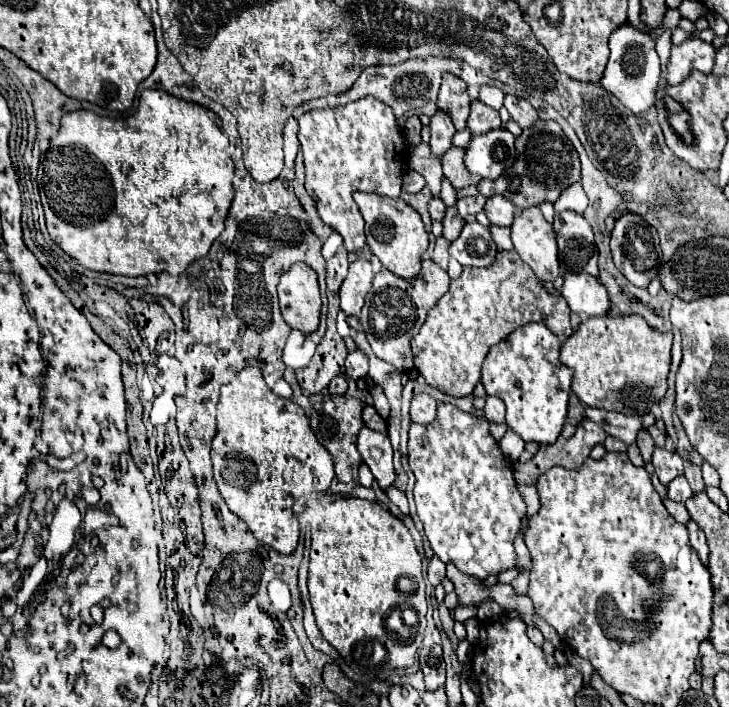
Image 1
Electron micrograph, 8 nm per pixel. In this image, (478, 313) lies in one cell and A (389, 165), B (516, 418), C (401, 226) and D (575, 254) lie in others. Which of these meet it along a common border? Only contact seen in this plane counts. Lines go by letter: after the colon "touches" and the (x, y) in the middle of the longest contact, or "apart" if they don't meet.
A: apart
B: touches (513, 331)
C: apart
D: apart

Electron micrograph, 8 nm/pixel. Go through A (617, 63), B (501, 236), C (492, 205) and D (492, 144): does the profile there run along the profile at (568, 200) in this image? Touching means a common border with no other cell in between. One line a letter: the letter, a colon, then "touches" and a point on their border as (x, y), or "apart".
A: apart
B: apart
C: apart
D: apart

